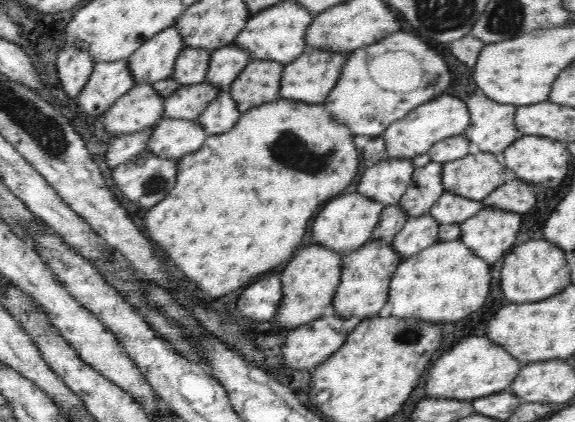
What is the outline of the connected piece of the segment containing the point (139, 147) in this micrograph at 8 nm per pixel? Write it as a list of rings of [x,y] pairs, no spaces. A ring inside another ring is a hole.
[[[156,125],[136,131],[136,133],[124,133],[124,135],[113,136],[108,142],[108,149],[105,155],[105,163],[110,170],[118,165],[130,161],[136,155],[147,149],[147,141],[152,135]]]

